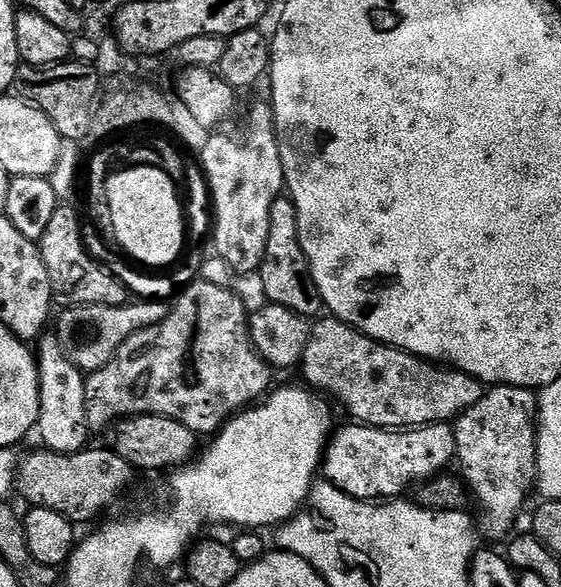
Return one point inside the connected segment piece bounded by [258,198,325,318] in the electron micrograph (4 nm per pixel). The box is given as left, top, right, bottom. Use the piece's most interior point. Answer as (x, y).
(284, 273)

